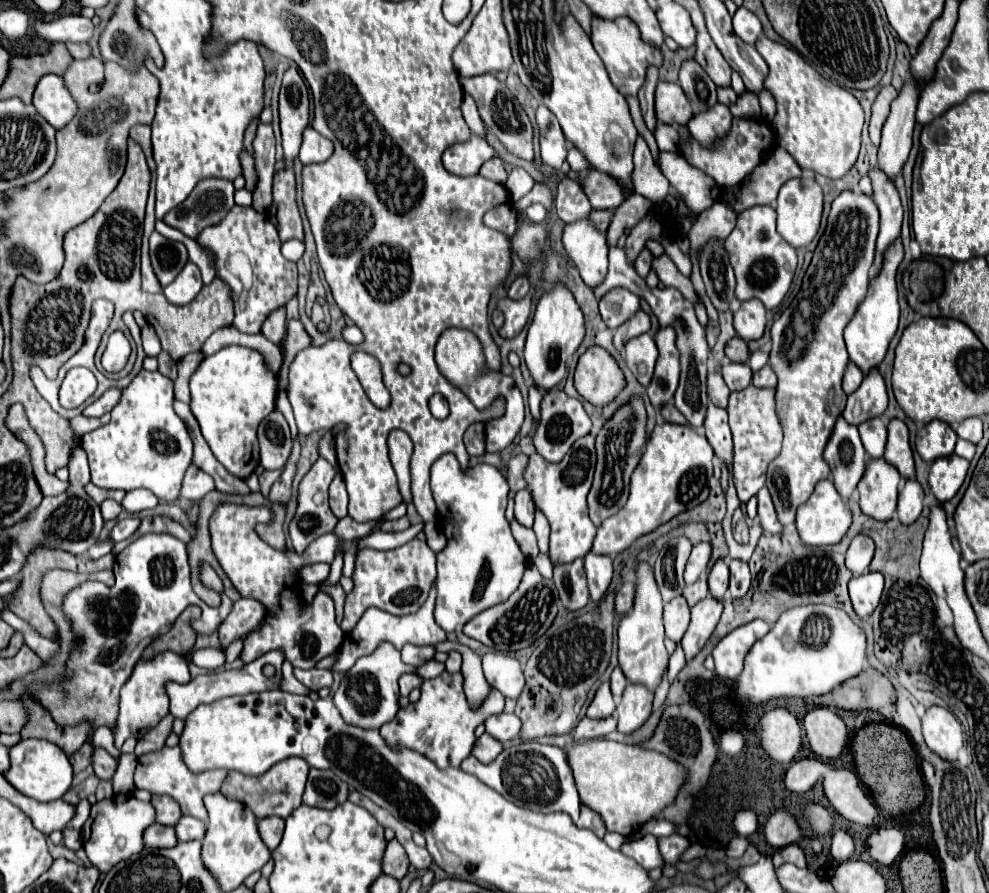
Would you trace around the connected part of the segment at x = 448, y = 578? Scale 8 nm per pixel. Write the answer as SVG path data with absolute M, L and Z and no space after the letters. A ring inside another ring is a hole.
M444 454L432 466L432 496L438 506L438 528L446 536L446 546L436 554L436 622L446 632L462 628L468 620L486 608L492 608L518 588L528 558L510 532L504 516L508 482L502 472L490 464L476 464L462 470L456 456Z

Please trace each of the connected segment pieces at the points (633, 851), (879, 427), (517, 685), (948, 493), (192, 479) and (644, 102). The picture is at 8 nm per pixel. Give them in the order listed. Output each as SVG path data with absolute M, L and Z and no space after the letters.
M646 834L642 840L634 840L634 842L626 842L620 846L620 852L632 860L636 860L642 868L652 870L664 864L658 846L656 846L656 838L652 834Z
M872 418L858 424L858 432L868 456L880 458L884 454L884 444L886 444L886 424L882 422L882 418Z
M488 652L482 656L482 668L488 684L498 688L506 698L516 700L520 696L524 688L524 674L516 658L500 652Z
M952 454L948 458L938 458L930 468L930 488L938 502L948 502L960 490L968 472L968 460Z
M188 468L184 482L182 482L182 490L180 496L188 498L188 500L200 500L204 498L210 490L214 490L214 480L210 474L200 472L198 468Z
M648 66L648 74L646 74L646 80L644 80L644 86L638 92L638 100L640 100L642 118L644 118L650 132L654 132L654 128L656 128L656 114L654 114L654 88L656 88L656 82L658 82L658 68Z

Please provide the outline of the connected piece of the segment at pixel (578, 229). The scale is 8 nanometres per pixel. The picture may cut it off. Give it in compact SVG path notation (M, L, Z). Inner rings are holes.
M588 218L568 224L562 242L570 260L580 270L584 284L592 290L600 286L608 272L608 246L606 238L594 228L594 224Z

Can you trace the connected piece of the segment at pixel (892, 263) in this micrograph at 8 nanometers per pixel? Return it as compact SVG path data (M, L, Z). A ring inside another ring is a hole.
M896 238L884 252L882 268L876 276L870 276L870 286L866 298L858 304L856 314L844 328L844 340L850 354L850 360L860 364L860 370L866 374L868 368L878 366L888 350L888 344L898 328L898 290L896 290L896 270L904 258L902 238Z

